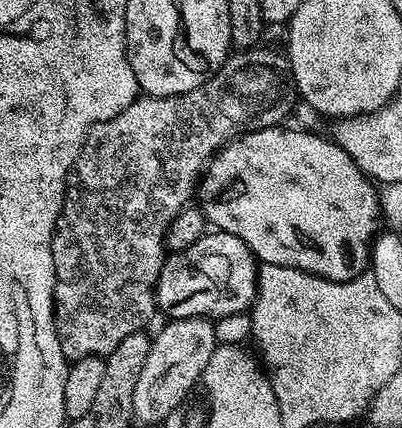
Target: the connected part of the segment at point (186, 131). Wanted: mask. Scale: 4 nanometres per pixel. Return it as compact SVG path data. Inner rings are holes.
M239 50L228 55L227 61L213 73L204 84L189 90L185 94L176 96L149 96L140 95L117 118L106 120L100 124L94 124L87 131L85 142L81 146L79 156L75 160L75 167L67 175L67 192L63 195L63 209L59 211L59 217L55 223L55 233L51 239L51 253L53 254L53 266L55 267L55 329L59 335L59 341L63 343L63 352L72 361L80 360L86 356L106 357L117 346L129 338L129 334L144 331L151 320L151 315L156 315L155 287L161 274L161 266L165 259L165 241L167 228L177 218L182 208L192 203L197 192L197 185L208 167L212 156L221 148L226 148L232 140L239 139L247 132L260 132L262 128L274 128L282 125L283 120L291 112L291 107L297 104L295 81L291 78L291 63L286 55L279 52L259 52L260 50Z

